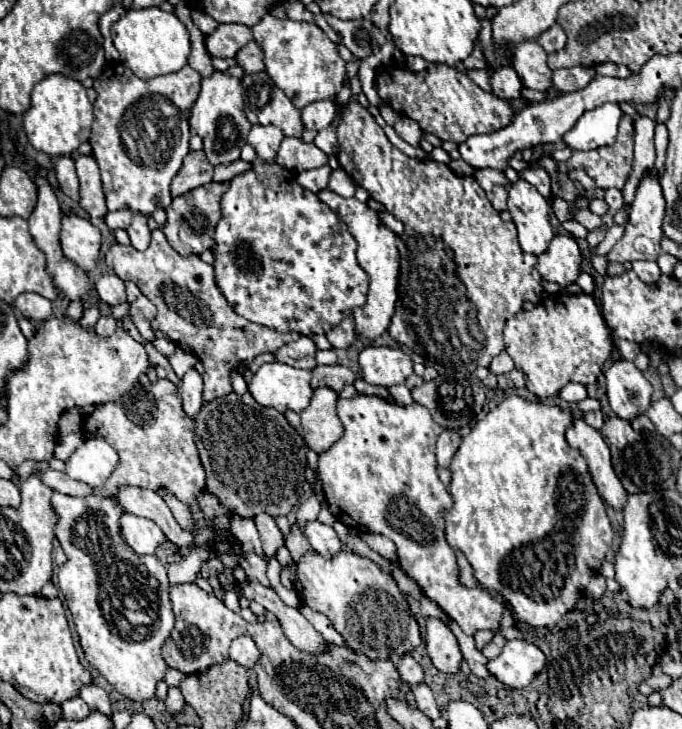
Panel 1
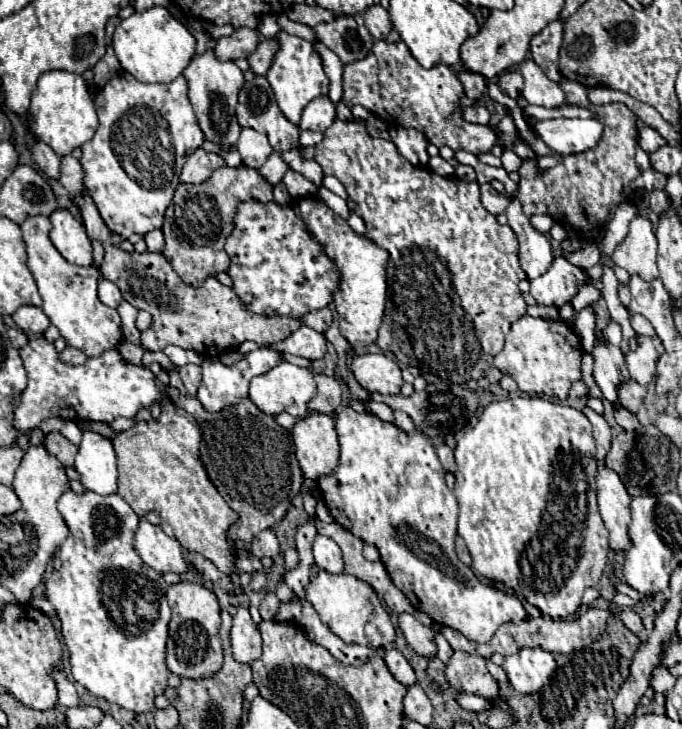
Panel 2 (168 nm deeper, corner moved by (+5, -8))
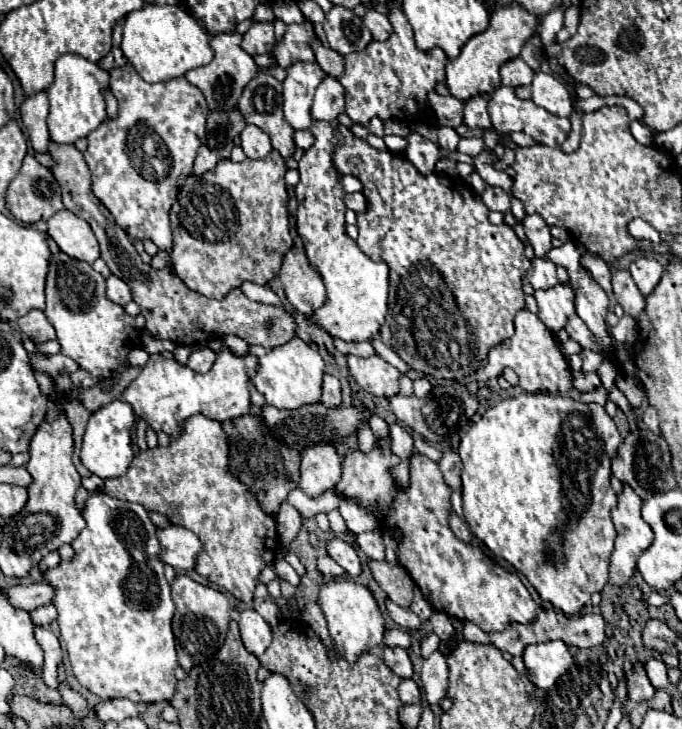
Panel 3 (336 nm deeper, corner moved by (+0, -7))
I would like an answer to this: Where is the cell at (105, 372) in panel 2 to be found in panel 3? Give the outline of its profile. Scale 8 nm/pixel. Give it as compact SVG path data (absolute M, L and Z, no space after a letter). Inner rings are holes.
M219 352L213 368L207 374L197 374L187 366L181 366L173 358L163 358L161 354L151 356L151 366L147 364L141 374L125 388L119 400L129 402L135 416L143 418L157 432L163 430L169 438L179 436L181 424L193 414L203 414L217 422L243 416L251 410L249 402L249 382L257 374L259 360L253 354L235 356L231 352Z

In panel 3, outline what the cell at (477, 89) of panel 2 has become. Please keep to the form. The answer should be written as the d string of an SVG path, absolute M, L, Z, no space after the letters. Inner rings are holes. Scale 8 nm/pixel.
M477 94L465 102L463 116L465 116L463 122L469 128L481 128L481 130L491 128L491 120L489 120L489 112L487 112L487 98L483 94Z

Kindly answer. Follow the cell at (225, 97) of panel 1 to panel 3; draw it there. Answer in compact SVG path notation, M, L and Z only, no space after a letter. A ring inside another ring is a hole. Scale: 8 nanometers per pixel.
M223 32L211 38L211 48L213 48L213 60L207 66L195 68L191 72L185 74L185 78L189 80L189 84L197 86L211 112L231 112L237 108L237 100L243 92L243 88L249 84L251 78L257 76L257 64L253 62L253 58L241 48L241 34L233 34L233 32Z

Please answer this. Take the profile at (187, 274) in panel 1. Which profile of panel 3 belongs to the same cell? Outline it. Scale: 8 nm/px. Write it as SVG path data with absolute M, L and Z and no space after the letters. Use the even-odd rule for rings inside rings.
M53 142L49 144L49 154L57 160L53 176L61 186L65 208L89 222L101 246L101 258L107 262L111 274L121 278L131 288L133 300L141 306L141 314L147 318L145 332L149 332L153 338L171 340L177 346L195 346L205 344L207 340L223 338L227 334L237 334L245 342L261 344L265 348L277 348L295 338L297 322L285 308L253 302L239 288L229 290L229 294L221 300L211 300L199 292L189 290L171 266L155 270L151 264L145 264L129 236L115 224L111 212L91 192L91 174L83 154L75 150L75 146L59 146Z

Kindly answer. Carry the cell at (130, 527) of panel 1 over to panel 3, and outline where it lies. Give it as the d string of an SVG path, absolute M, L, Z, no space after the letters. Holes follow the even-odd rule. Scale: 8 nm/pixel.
M169 526L157 530L157 540L161 546L161 562L173 566L175 570L191 570L195 566L195 556L201 550L199 538L181 526Z

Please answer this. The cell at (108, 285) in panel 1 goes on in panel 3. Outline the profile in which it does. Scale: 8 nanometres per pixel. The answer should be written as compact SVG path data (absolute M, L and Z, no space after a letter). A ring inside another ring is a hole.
M109 276L107 278L107 298L119 306L125 306L131 302L131 292L129 292L129 286L117 278L117 276Z

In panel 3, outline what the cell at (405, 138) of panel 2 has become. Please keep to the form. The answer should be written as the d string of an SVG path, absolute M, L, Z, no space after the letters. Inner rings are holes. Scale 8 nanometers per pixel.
M419 132L407 134L405 140L407 140L407 148L405 148L407 160L411 160L415 164L415 168L419 168L419 172L431 174L435 170L435 164L443 156L439 146L431 140L423 138Z

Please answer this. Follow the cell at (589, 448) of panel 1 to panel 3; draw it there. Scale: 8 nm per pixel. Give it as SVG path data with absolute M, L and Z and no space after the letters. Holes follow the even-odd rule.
M623 486L623 490L617 494L617 506L611 510L611 518L617 530L617 538L615 538L615 550L611 554L611 566L609 566L609 580L615 586L621 586L629 580L629 576L635 572L635 564L637 558L641 556L643 550L647 550L653 542L653 530L649 528L649 524L641 518L641 498L633 492L631 486Z

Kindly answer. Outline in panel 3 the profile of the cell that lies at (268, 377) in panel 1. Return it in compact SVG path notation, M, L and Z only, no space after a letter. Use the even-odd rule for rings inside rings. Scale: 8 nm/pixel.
M293 338L291 342L273 348L269 354L259 358L259 372L253 378L255 388L267 404L275 408L301 408L305 404L315 404L321 400L321 380L323 380L323 358L319 356L317 348L303 342L301 338Z

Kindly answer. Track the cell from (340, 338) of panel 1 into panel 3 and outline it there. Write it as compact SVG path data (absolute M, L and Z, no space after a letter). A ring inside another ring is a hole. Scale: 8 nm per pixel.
M293 246L285 254L279 278L285 286L287 300L299 314L311 318L315 310L327 304L325 286L321 278L311 270L305 252L301 252L299 248Z

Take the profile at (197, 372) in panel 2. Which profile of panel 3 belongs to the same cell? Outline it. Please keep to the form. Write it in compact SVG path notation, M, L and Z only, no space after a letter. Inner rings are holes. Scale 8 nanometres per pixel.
M203 348L203 350L197 350L195 354L189 356L187 366L189 366L191 370L199 372L199 374L205 374L205 372L211 370L213 362L215 362L215 352L209 350L209 348Z

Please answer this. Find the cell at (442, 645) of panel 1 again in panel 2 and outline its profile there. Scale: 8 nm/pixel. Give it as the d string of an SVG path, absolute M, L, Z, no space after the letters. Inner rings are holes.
M400 613L398 615L398 627L402 629L408 645L424 657L436 655L436 643L434 643L434 633L430 627L424 627L414 615L410 613Z

